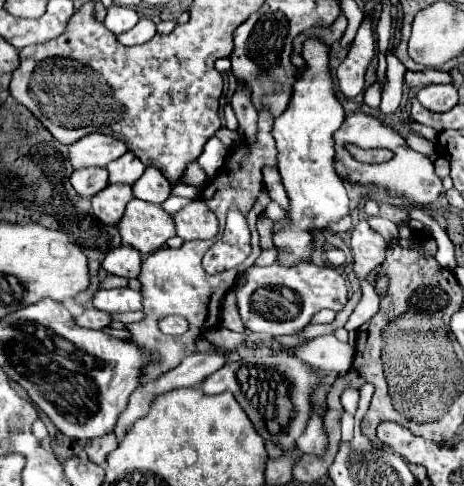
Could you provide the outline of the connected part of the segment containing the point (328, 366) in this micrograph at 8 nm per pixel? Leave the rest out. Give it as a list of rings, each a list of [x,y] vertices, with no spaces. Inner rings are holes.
[[[334,336],[314,338],[298,354],[310,366],[322,368],[326,372],[330,372],[330,370],[348,372],[352,360],[354,360],[354,350],[348,344],[338,342]]]

